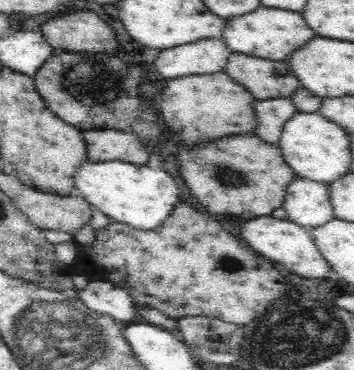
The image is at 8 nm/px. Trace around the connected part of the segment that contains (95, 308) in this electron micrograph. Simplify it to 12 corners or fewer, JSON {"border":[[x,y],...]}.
{"border":[[91,278],[79,301],[126,324],[139,311],[123,289]]}

